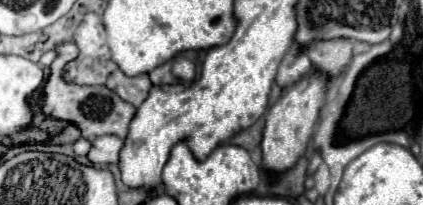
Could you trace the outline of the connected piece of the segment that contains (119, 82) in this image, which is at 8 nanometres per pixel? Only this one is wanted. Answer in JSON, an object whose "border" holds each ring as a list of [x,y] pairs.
{"border":[[[115,70],[109,78],[107,78],[107,84],[105,84],[109,90],[113,90],[119,98],[123,98],[125,102],[133,104],[135,108],[147,98],[149,94],[149,88],[153,86],[149,76],[143,74],[143,76],[135,76],[135,78],[129,78],[125,76],[121,70]]]}

